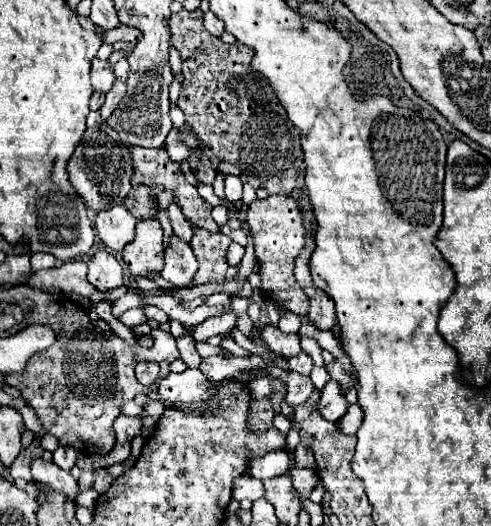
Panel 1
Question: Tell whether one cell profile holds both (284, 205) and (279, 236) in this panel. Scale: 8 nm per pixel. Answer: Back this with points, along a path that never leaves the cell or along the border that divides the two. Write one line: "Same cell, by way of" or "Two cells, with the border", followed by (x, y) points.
Same cell, by way of (284, 221)

